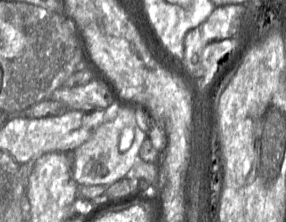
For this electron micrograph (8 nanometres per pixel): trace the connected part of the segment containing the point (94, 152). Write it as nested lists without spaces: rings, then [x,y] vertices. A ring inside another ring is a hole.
[[[115,105],[116,115],[101,124],[82,145],[71,152],[73,176],[79,185],[109,186],[127,176],[139,156],[140,147],[148,137],[150,123],[139,110]]]

